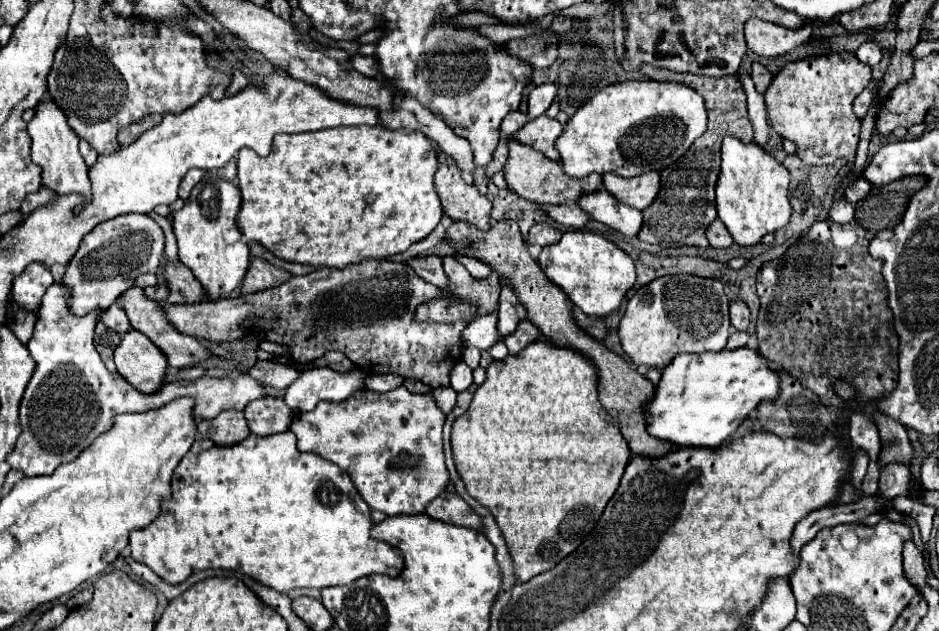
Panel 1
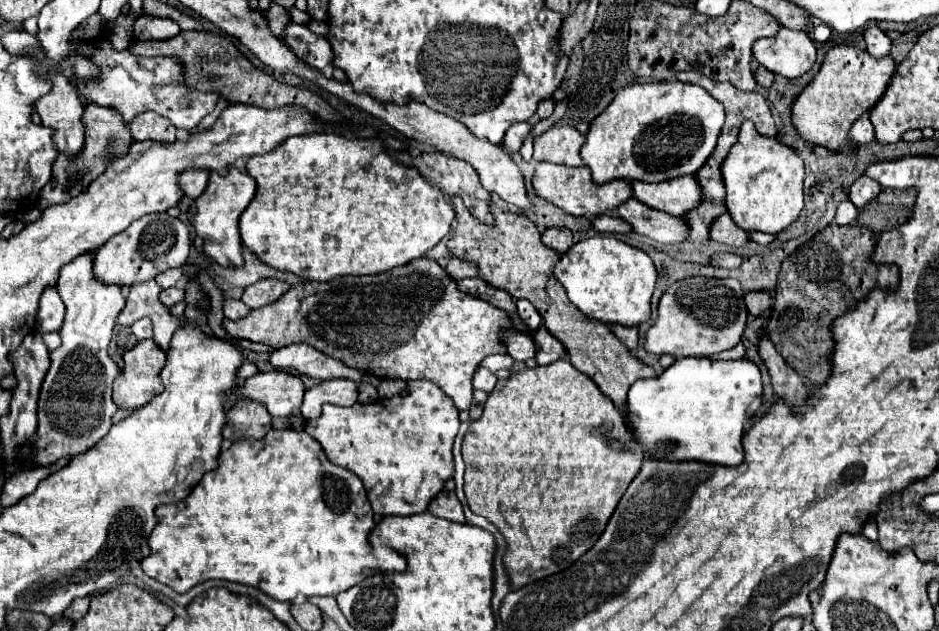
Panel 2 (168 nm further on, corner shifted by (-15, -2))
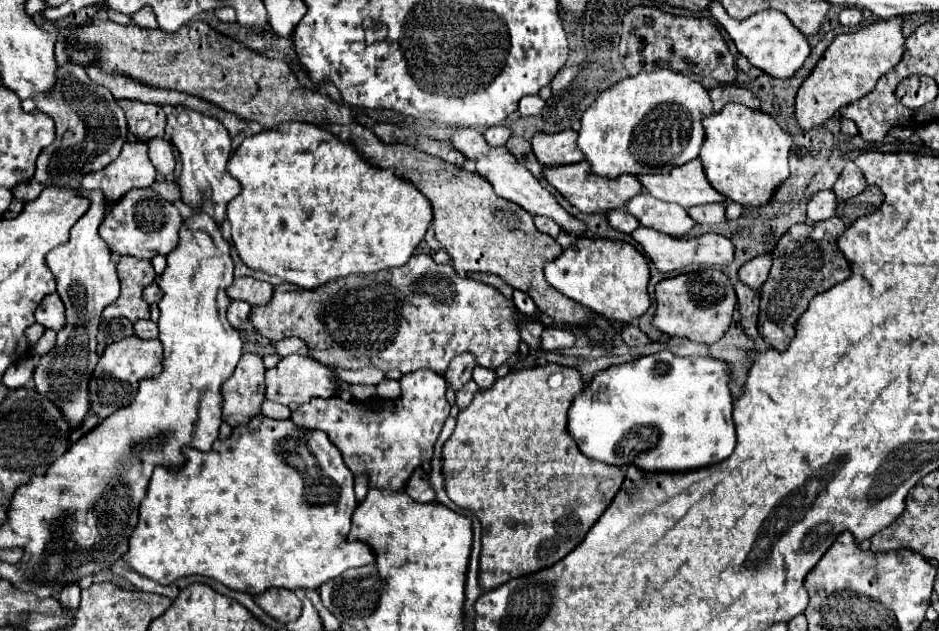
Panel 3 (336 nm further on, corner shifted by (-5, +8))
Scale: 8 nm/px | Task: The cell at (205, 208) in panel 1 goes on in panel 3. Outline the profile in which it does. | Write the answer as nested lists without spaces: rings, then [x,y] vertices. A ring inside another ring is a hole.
[[[185,109],[177,112],[176,116],[167,116],[165,132],[177,146],[183,164],[179,176],[181,200],[195,212],[209,214],[217,222],[217,226],[221,226],[225,220],[227,202],[231,202],[237,196],[237,192],[241,192],[241,184],[227,172],[227,162],[231,154],[229,132],[215,118]]]

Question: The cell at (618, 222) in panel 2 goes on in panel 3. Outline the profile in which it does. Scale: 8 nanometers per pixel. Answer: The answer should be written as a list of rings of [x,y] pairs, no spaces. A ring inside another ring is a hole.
[[[623,208],[607,212],[605,218],[607,218],[607,222],[609,222],[611,228],[615,228],[619,232],[625,232],[625,234],[631,234],[639,226],[639,222],[627,210],[623,210]]]

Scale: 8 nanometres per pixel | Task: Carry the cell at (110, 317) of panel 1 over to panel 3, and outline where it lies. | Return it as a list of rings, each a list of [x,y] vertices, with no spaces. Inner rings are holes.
[[[137,320],[137,322],[133,322],[133,328],[135,328],[135,336],[145,338],[145,340],[159,336],[157,324],[153,320]]]

